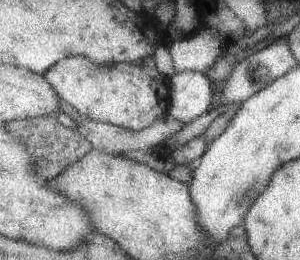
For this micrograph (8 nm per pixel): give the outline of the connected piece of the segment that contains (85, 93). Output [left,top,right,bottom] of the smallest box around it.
[44,57,165,131]

